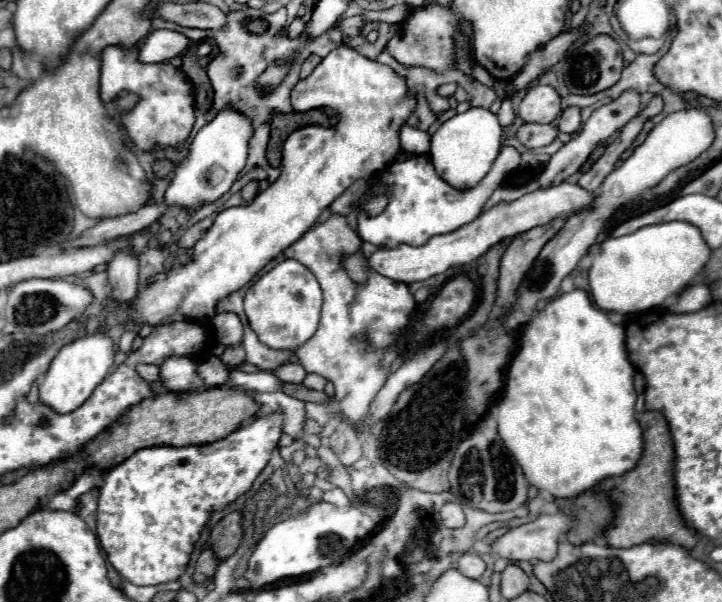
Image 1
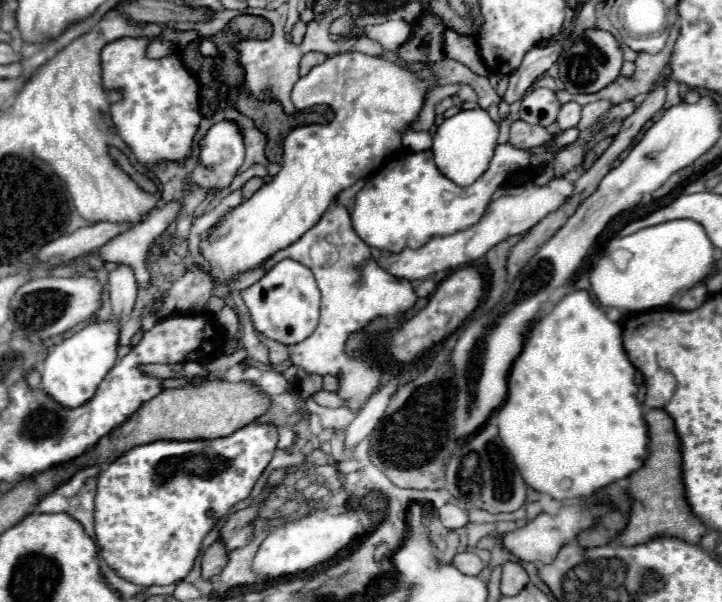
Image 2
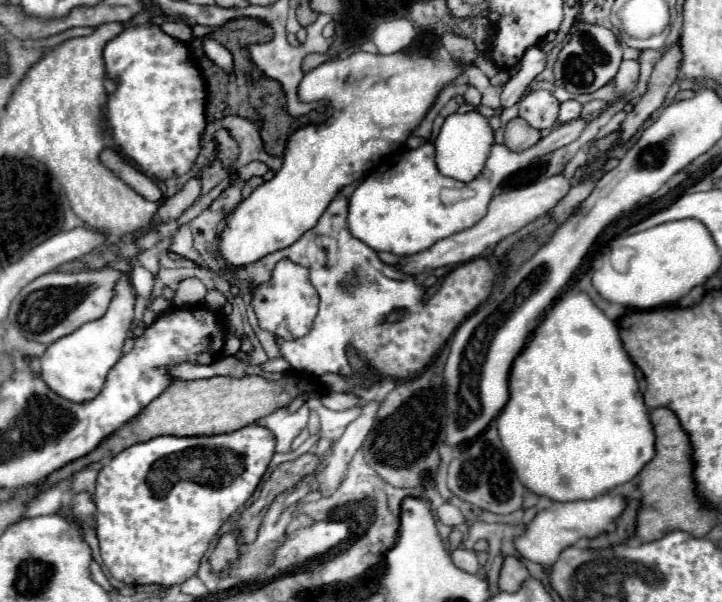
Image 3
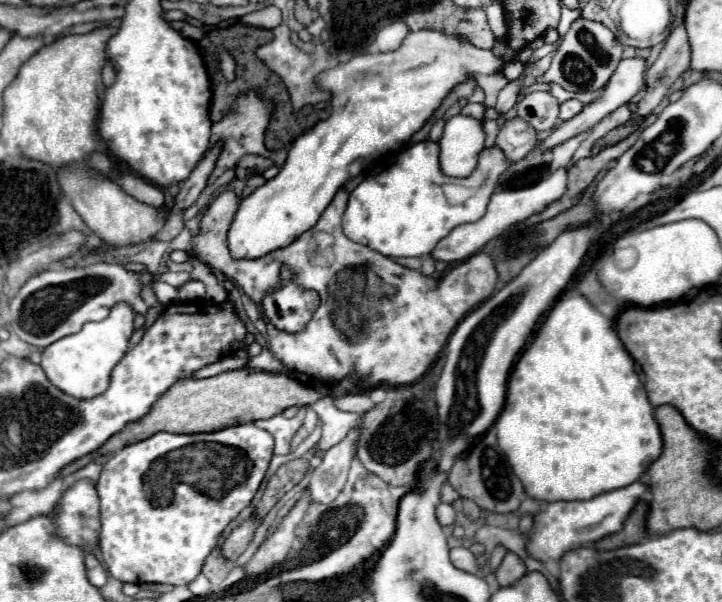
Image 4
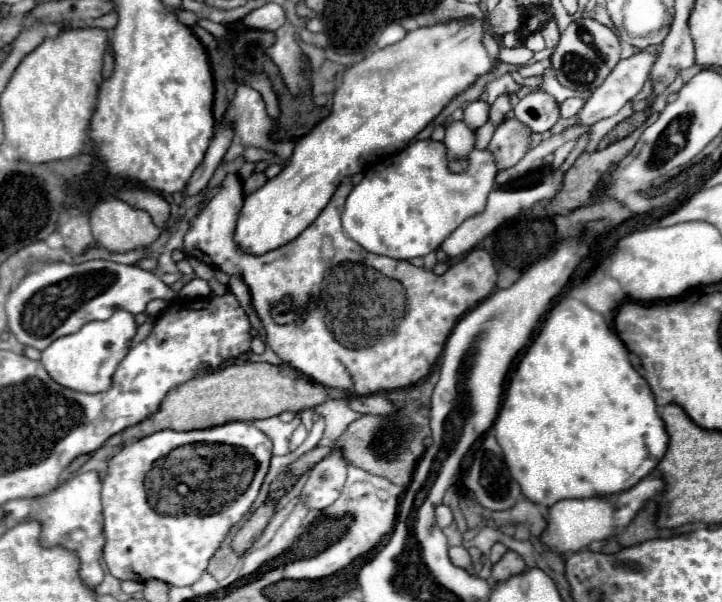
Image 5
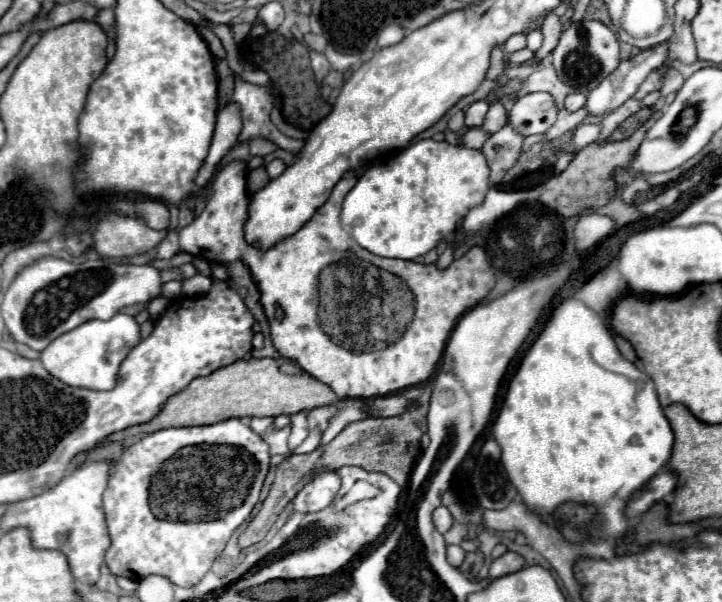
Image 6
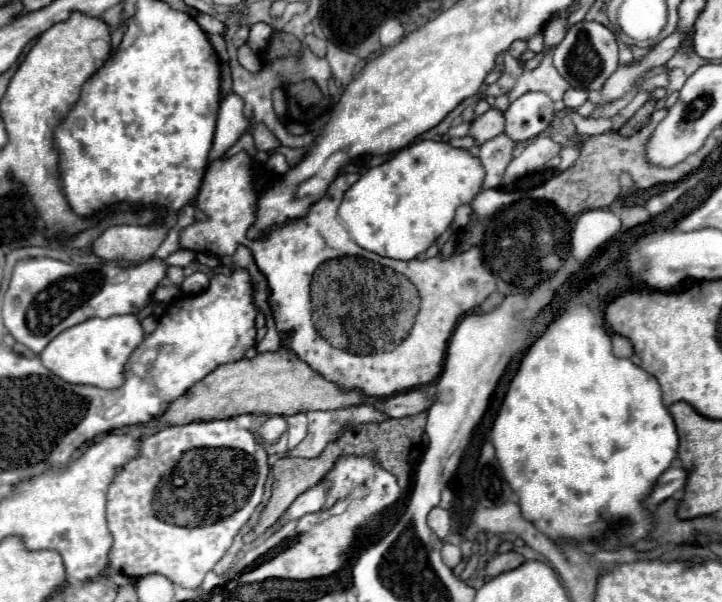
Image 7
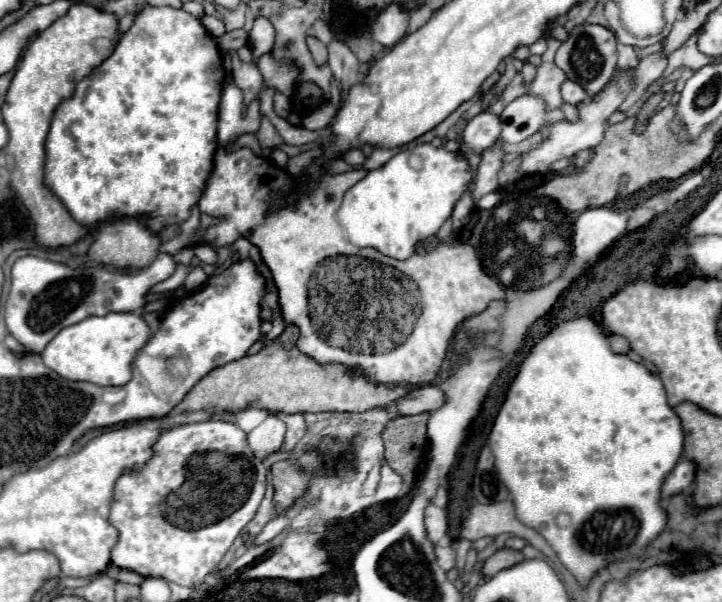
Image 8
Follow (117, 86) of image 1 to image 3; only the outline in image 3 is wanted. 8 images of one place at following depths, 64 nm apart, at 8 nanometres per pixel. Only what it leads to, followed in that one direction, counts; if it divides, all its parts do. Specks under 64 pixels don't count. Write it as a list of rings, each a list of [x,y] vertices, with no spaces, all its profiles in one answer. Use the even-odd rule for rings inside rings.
[[[148,14],[132,18],[138,28],[126,28],[120,36],[110,40],[104,48],[106,78],[116,82],[116,92],[108,98],[108,122],[112,136],[126,156],[130,156],[144,174],[152,174],[160,180],[176,174],[186,174],[194,164],[200,150],[200,134],[206,126],[204,118],[204,80],[194,64],[190,64],[188,48],[180,40],[164,34],[158,26],[148,22]]]

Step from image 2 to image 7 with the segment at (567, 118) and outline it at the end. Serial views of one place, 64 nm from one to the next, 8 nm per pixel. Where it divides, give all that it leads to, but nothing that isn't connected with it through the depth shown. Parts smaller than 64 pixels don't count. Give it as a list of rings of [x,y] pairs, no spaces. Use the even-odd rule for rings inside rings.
[[[570,88],[566,94],[564,94],[564,104],[566,108],[570,110],[576,110],[578,106],[582,106],[588,98],[588,92],[586,90],[580,90],[580,88]]]

